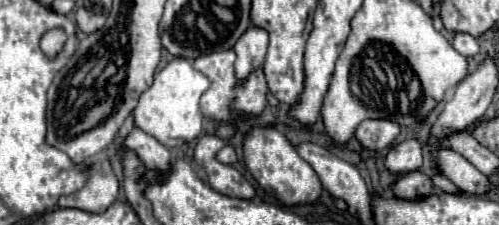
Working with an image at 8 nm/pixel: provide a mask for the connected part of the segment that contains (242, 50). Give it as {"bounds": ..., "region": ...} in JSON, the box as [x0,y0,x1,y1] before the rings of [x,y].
{"bounds":[233,27,269,83],"region":[[[249,27],[243,37],[235,43],[233,51],[237,55],[235,59],[235,75],[237,75],[237,83],[245,83],[249,79],[249,75],[263,65],[265,53],[267,53],[267,43],[269,43],[269,35],[267,31],[259,29],[259,27]]]}

